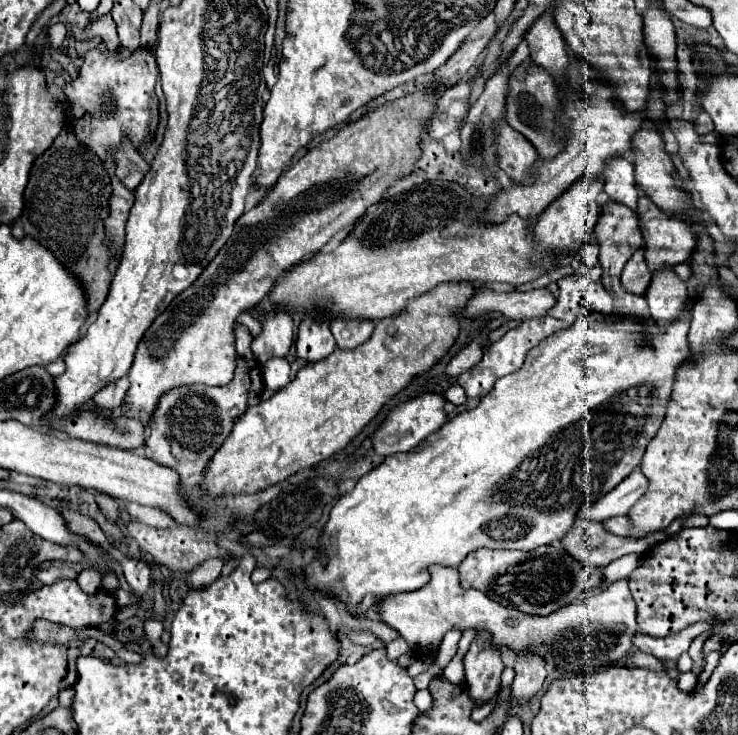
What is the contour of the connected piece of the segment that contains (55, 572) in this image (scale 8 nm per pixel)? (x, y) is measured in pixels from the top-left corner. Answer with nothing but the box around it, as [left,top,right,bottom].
[38,567,76,585]

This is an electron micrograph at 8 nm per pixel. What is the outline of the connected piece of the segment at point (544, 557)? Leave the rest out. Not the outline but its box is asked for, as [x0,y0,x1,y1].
[458,545,604,615]

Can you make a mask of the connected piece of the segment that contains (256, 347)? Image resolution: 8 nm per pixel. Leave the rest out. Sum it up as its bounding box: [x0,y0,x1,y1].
[252,311,292,363]

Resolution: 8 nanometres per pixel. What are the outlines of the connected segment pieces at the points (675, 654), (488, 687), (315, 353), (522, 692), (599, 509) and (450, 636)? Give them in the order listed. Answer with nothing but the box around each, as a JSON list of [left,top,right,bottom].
[[634,623,710,663],[464,633,504,707],[296,317,336,363],[510,653,546,707],[580,469,648,521],[434,631,462,669]]

